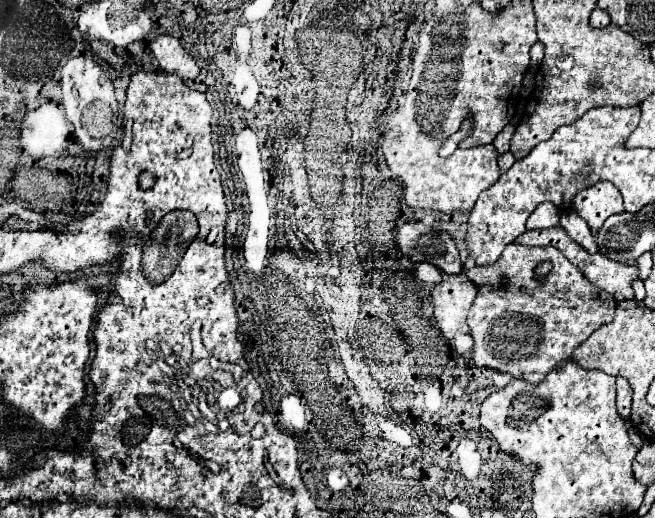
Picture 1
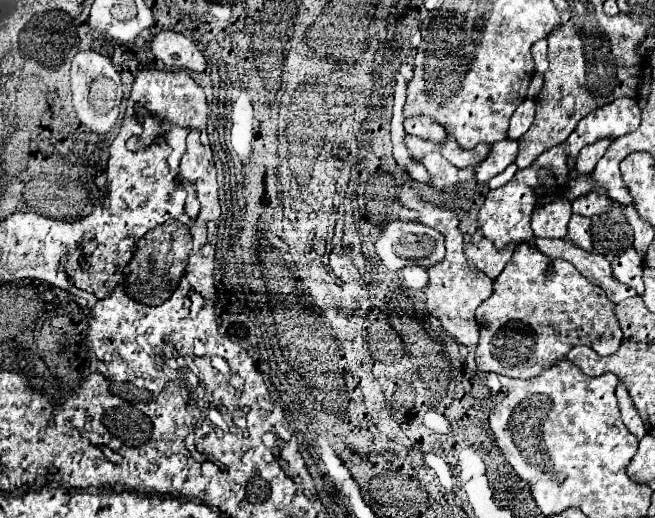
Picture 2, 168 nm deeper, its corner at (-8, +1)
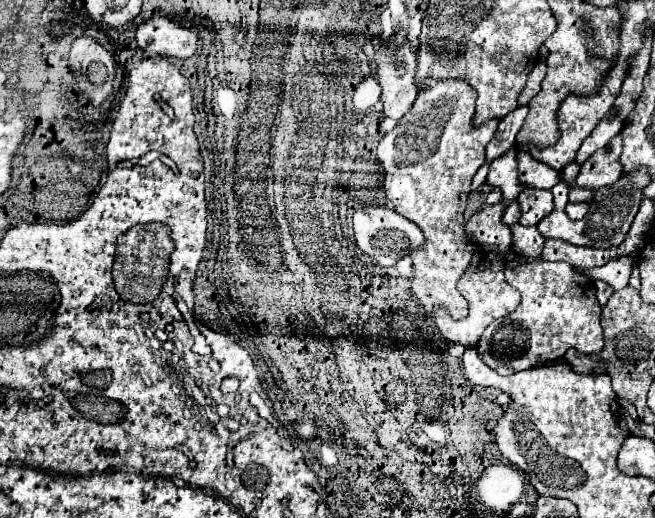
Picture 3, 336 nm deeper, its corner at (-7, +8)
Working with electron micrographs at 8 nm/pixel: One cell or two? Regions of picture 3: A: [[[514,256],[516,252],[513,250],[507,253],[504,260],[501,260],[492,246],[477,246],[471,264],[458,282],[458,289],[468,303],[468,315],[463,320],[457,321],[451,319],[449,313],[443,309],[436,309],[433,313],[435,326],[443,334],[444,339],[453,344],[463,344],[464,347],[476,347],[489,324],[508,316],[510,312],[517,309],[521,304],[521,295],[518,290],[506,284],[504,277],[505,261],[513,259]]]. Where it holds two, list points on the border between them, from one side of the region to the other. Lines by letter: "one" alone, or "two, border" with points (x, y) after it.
A: one

